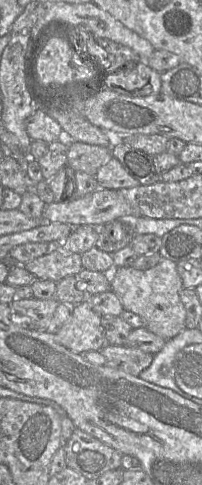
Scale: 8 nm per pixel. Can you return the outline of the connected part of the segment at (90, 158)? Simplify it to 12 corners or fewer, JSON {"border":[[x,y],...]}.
{"border":[[70,141],[67,165],[95,176],[111,147]]}

